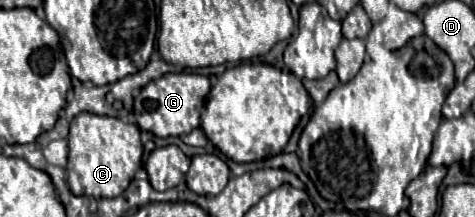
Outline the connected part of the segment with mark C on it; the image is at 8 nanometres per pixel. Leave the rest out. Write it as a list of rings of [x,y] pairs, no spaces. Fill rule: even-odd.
[[[79,113],[71,121],[69,131],[69,165],[67,183],[71,193],[85,197],[117,197],[131,183],[135,171],[141,167],[143,145],[139,141],[139,127],[123,123],[115,117],[93,113]]]

